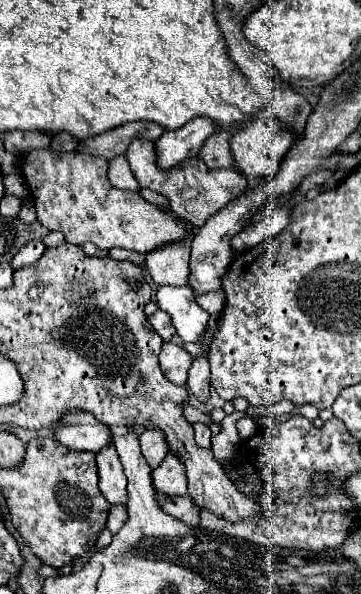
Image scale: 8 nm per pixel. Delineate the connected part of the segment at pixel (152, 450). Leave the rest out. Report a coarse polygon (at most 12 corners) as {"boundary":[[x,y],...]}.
{"boundary":[[158,429],[140,435],[140,449],[152,471],[166,457]]}

